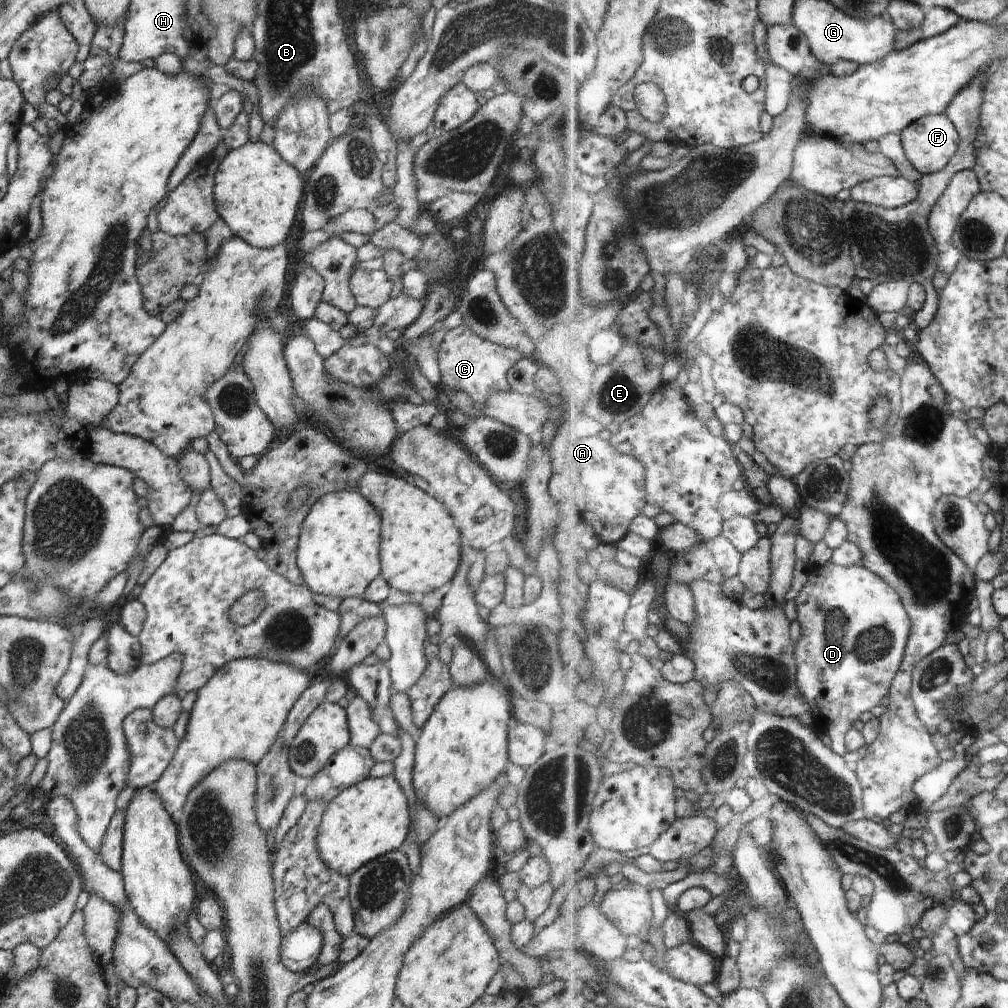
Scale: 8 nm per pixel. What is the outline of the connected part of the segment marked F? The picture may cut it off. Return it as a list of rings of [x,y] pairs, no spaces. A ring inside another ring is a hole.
[[[947,113],[921,118],[908,126],[907,129],[904,129],[901,135],[908,158],[923,175],[934,174],[946,169],[956,153],[959,152],[962,142],[958,127]]]

